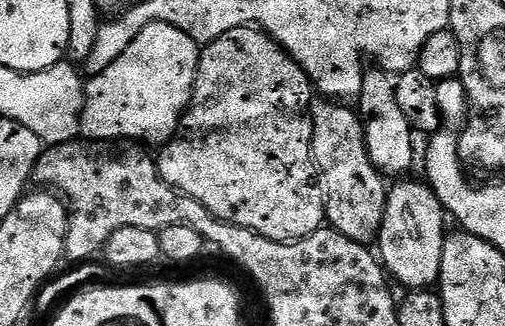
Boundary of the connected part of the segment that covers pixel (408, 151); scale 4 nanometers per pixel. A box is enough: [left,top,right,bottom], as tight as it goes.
[355,68,415,176]

